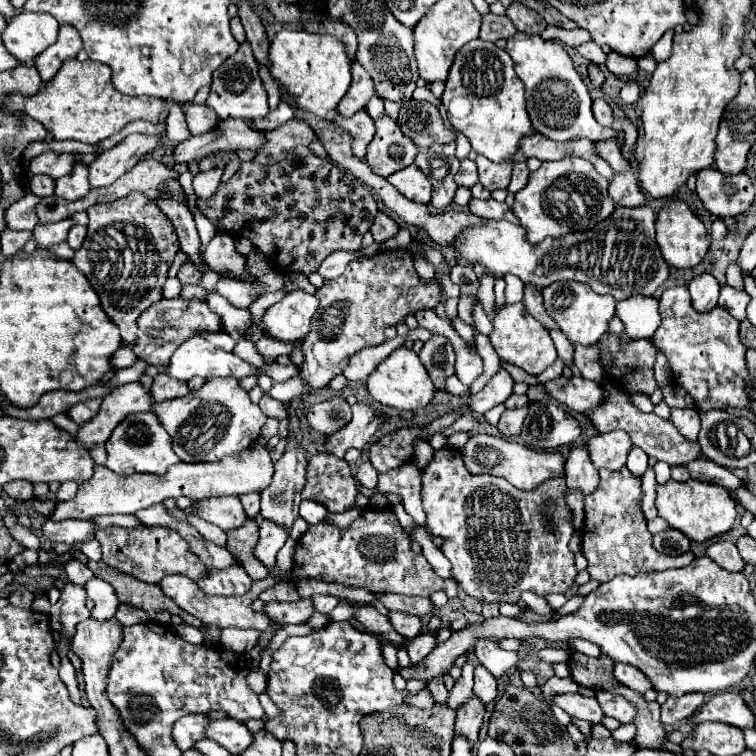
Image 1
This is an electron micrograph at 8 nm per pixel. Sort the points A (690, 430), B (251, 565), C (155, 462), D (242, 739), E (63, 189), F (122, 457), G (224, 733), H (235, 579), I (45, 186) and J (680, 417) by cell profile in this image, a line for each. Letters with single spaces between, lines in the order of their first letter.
A J
B
C F
D G
E
H
I

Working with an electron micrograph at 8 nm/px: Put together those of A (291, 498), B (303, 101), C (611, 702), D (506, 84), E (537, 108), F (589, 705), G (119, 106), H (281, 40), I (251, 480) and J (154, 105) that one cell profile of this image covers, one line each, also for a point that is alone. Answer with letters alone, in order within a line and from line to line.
A
B H
C
D
E
F
G J
I

